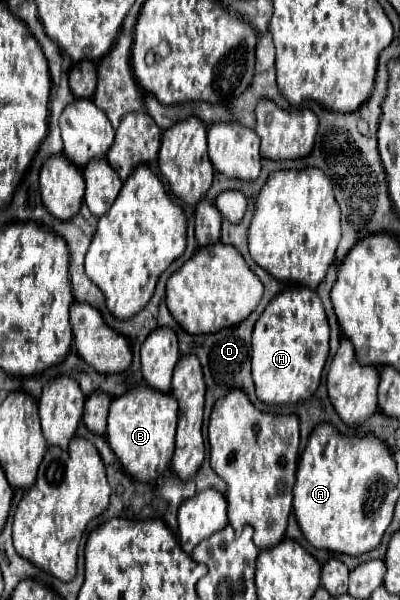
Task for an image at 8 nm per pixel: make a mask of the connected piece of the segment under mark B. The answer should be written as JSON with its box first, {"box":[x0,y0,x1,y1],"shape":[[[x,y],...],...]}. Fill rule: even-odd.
{"box":[106,385,176,483],"shape":[[[138,385],[112,401],[106,439],[130,477],[142,483],[156,483],[174,455],[176,425],[176,399],[170,393],[156,393],[156,389],[148,385]]]}

